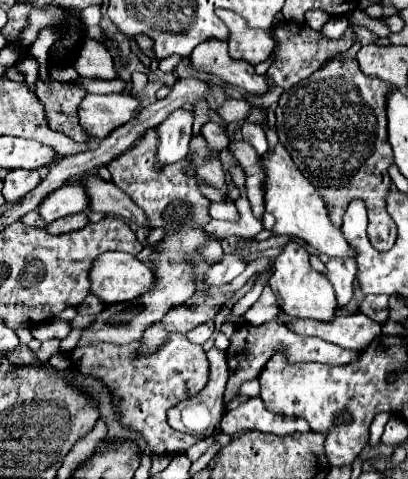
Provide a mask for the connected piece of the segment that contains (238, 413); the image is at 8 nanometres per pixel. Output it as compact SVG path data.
M260 396L248 398L238 408L226 412L221 420L222 432L232 435L246 430L260 430L272 434L308 432L308 424L302 418L284 418L264 408Z

